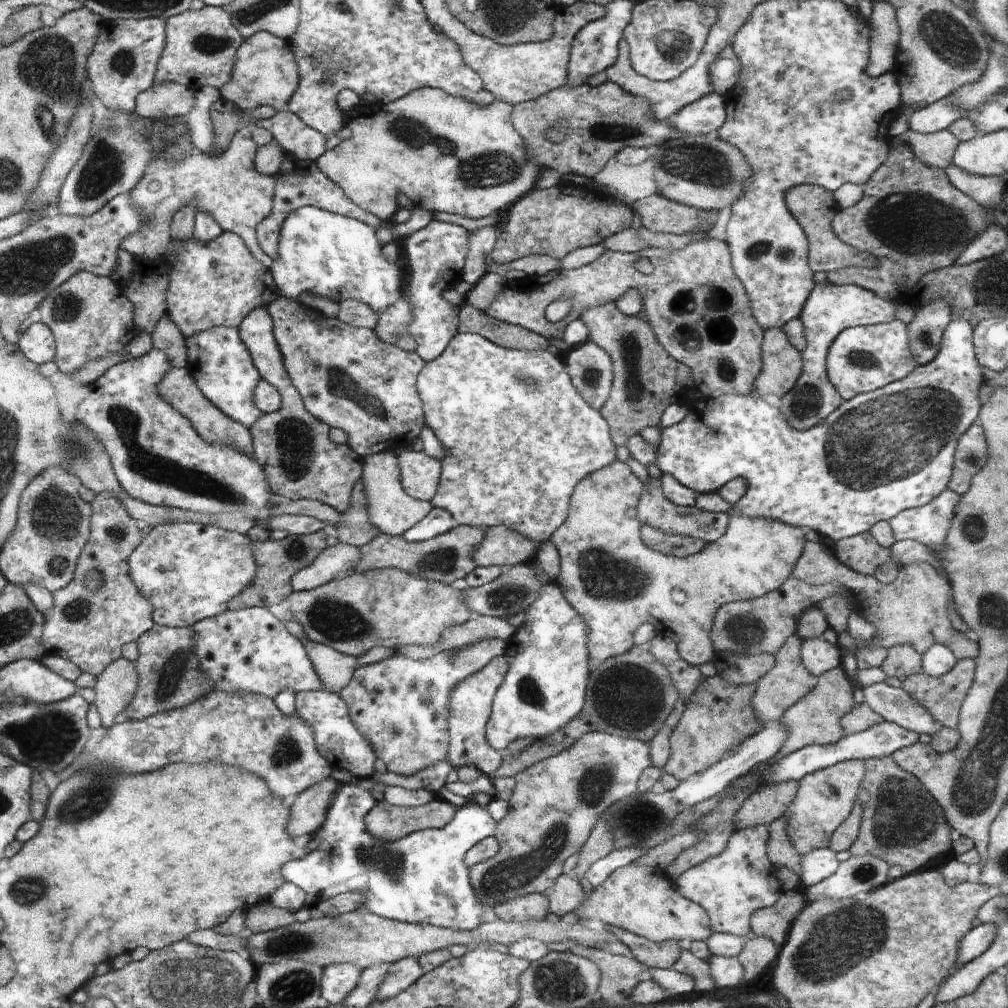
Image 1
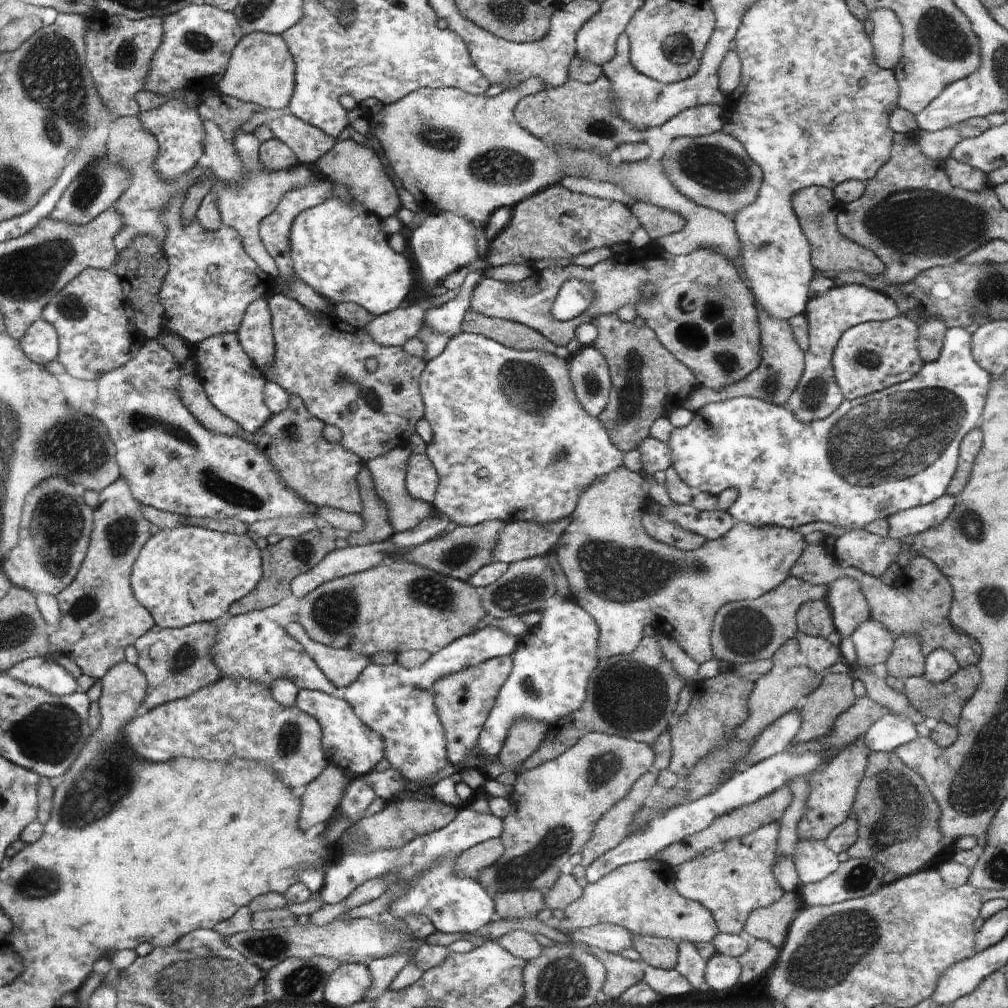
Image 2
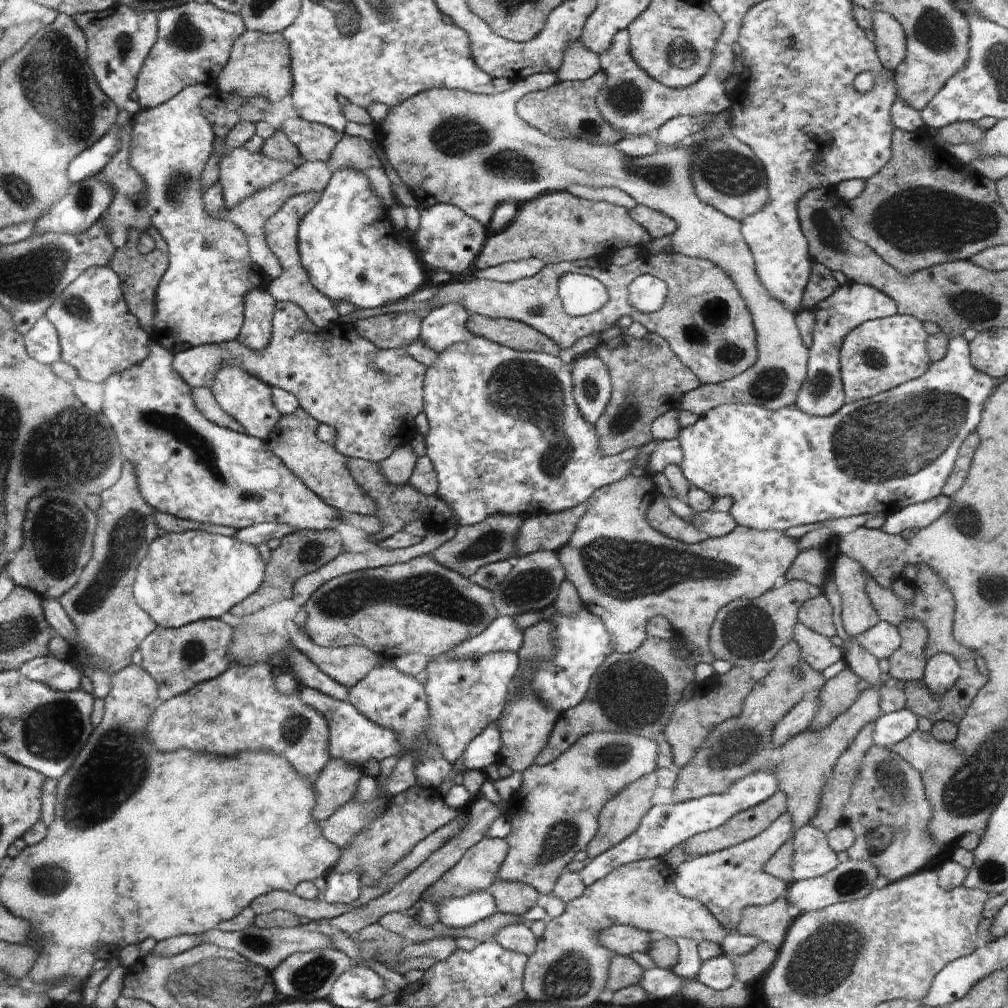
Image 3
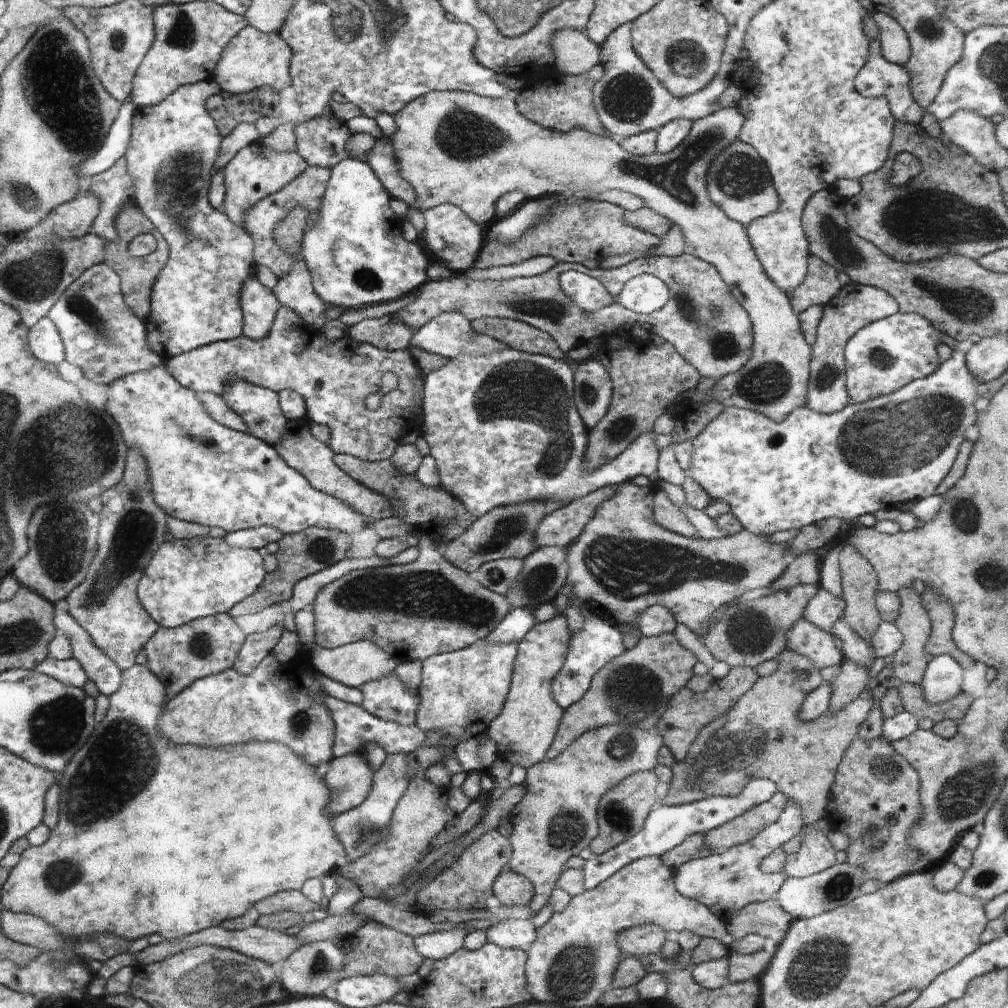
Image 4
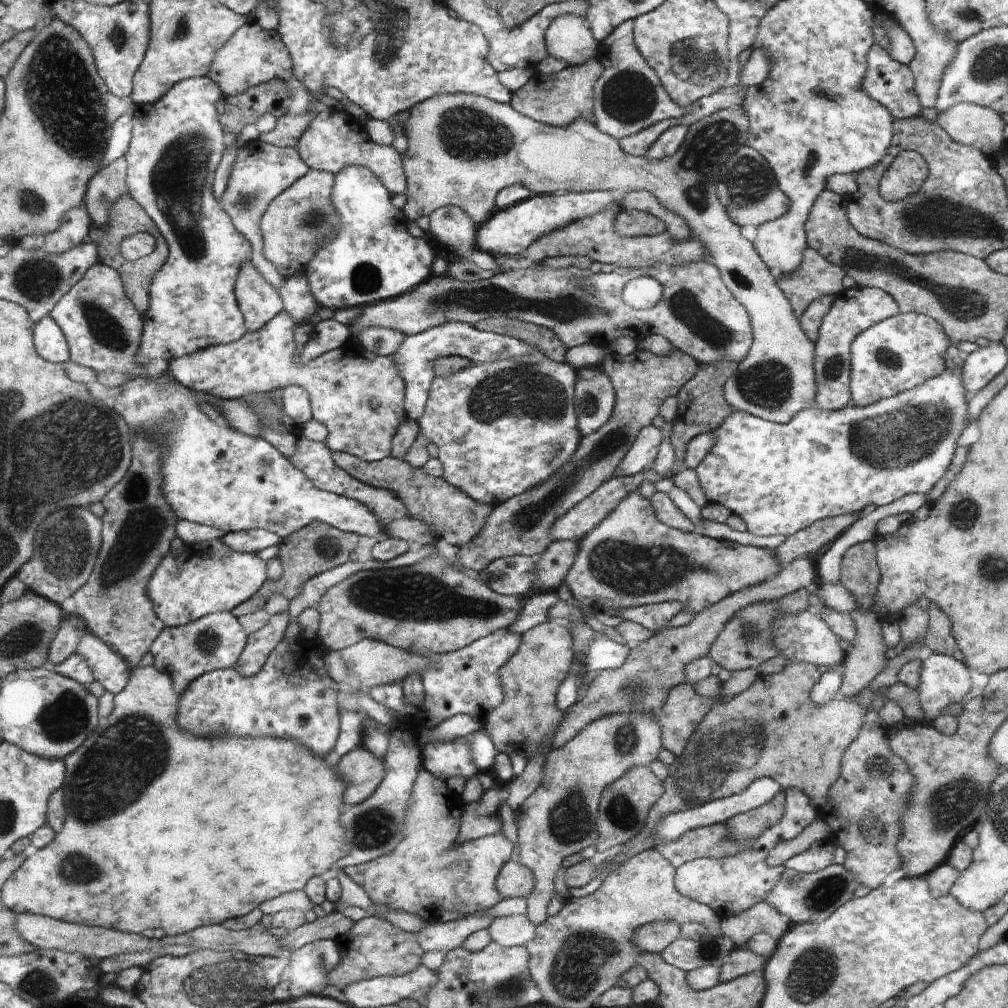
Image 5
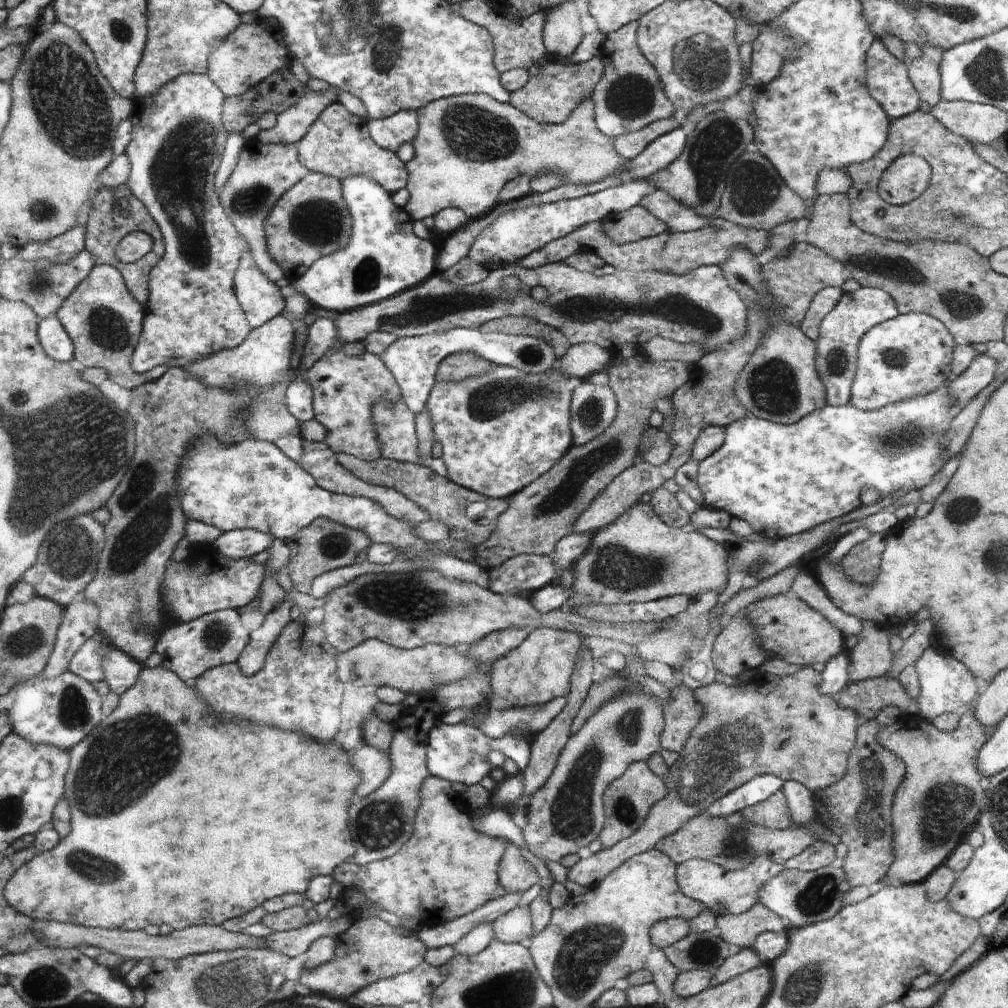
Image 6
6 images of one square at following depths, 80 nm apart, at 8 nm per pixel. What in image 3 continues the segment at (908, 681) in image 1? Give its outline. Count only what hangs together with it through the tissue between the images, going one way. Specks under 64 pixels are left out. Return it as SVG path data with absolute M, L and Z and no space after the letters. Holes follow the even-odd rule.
M984 674L958 678L940 696L932 694L922 679L919 682L908 682L904 684L906 708L918 718L926 717L933 722L948 721L957 726L964 718L966 708L986 682L986 676L982 675Z

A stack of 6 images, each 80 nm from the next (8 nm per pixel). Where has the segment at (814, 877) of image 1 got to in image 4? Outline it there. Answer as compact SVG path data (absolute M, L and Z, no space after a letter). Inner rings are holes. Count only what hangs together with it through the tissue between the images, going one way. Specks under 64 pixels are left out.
M810 830L800 840L800 848L787 858L783 874L787 877L808 877L836 864L837 851L820 830Z

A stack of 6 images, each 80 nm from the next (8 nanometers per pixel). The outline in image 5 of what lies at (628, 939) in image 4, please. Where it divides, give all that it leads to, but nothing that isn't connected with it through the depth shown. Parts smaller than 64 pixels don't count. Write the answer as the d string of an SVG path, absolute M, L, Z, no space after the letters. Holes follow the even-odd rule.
M655 921L642 926L633 941L644 951L661 954L680 936L680 928L675 923Z

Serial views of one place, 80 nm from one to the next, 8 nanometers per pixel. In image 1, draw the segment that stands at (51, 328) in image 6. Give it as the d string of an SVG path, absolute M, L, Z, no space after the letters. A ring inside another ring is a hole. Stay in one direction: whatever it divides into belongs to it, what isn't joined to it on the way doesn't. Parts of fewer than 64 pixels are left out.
M42 321L26 327L19 341L20 350L32 358L36 364L44 364L55 360L56 343L52 331Z

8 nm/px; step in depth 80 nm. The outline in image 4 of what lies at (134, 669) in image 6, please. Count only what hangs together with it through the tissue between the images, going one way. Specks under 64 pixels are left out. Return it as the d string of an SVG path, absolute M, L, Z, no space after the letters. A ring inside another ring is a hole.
M56 608L55 628L64 634L70 642L73 658L78 660L83 670L87 672L88 680L96 685L99 694L110 696L120 685L121 670L112 664L104 654L94 646L92 638L64 610Z

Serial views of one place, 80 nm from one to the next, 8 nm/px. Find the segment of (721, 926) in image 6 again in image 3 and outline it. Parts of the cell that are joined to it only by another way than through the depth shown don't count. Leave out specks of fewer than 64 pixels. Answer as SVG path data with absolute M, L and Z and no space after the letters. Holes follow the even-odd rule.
M784 897L768 905L750 906L744 910L736 933L754 936L761 942L778 950L786 941L787 931L794 920L794 914Z

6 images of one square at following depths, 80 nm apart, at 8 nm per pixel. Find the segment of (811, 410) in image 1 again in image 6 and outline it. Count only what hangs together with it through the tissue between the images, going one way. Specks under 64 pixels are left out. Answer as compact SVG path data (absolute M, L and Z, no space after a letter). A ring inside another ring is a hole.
M861 287L854 292L843 292L834 309L822 320L816 340L816 372L824 384L826 405L844 406L851 400L851 385L856 374L858 342L878 324L899 316L896 302L884 290Z

